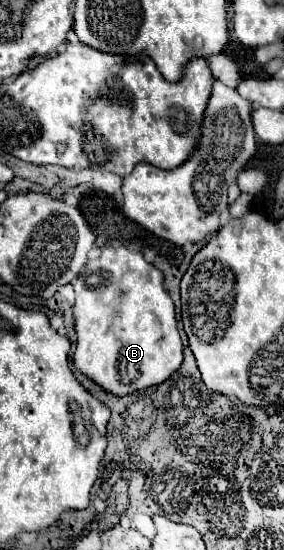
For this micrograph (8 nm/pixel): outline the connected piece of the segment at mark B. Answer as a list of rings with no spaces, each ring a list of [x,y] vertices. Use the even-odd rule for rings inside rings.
[[[105,245],[101,257],[89,261],[79,273],[75,287],[75,331],[77,349],[73,355],[75,367],[99,383],[113,395],[127,395],[131,391],[163,383],[183,361],[183,343],[177,331],[175,307],[169,293],[163,289],[163,273],[143,259],[141,251],[131,251],[125,245]]]

